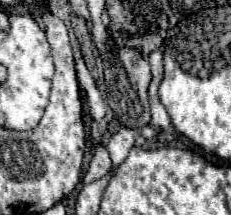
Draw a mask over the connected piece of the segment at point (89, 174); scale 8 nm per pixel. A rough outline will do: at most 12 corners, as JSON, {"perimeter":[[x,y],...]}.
{"perimeter":[[92,141],[92,161],[84,183],[104,177],[112,167],[106,147]]}

